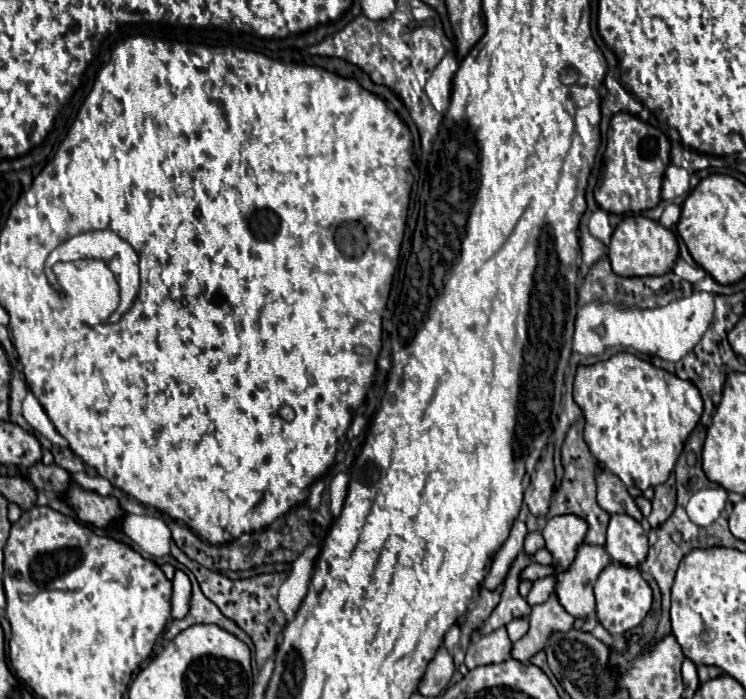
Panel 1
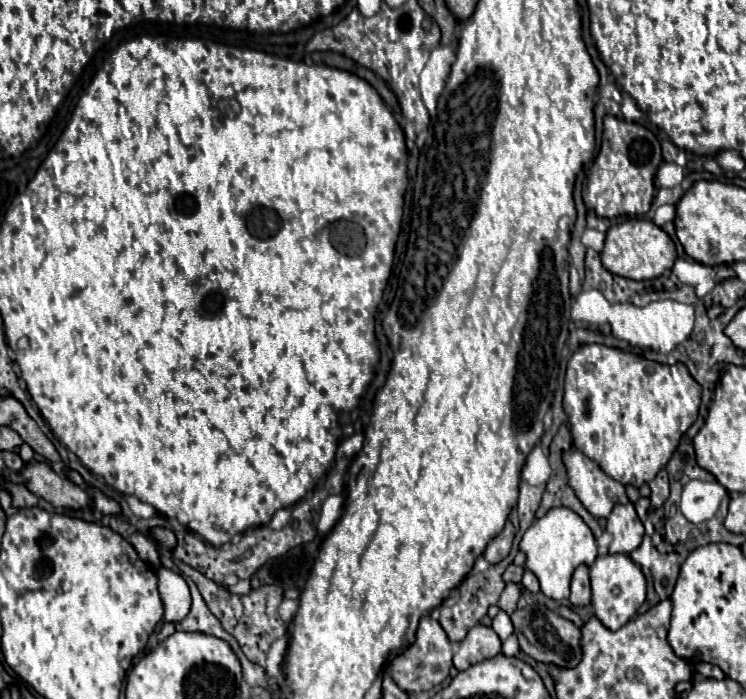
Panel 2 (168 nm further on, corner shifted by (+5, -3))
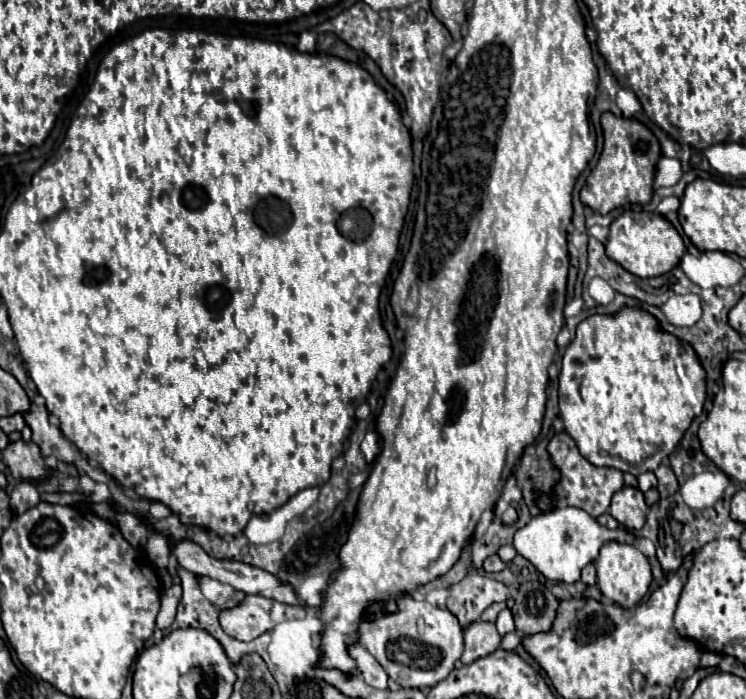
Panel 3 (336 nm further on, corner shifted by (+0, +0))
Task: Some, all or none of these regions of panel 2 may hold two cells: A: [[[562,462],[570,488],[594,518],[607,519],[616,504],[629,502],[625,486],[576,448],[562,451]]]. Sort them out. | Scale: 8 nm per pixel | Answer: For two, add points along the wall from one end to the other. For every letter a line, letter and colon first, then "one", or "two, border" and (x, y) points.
A: one

